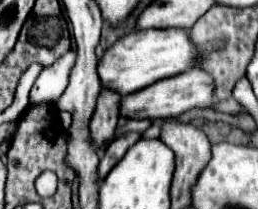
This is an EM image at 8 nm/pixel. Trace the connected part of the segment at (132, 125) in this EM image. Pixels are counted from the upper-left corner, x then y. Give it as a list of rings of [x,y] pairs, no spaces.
[[[145,119],[145,121],[129,121],[123,129],[117,129],[115,137],[117,137],[117,135],[121,135],[121,133],[125,133],[125,131],[139,131],[139,133],[143,133],[145,129],[149,129],[149,127],[151,127],[151,123],[153,123],[153,121],[149,121],[149,119]]]

